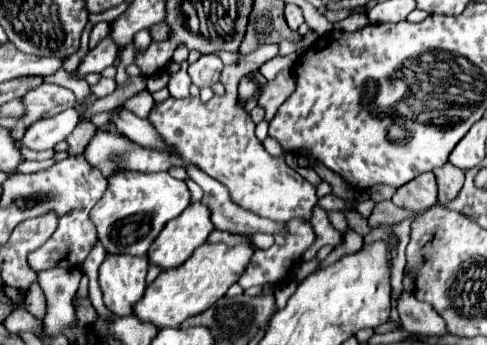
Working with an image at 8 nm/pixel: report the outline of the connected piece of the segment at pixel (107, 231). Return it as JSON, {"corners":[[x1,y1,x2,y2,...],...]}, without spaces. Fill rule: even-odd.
{"corners":[[115,171,109,179,105,195,91,209,89,217,97,227,99,241,107,253,147,255,149,245,161,233,167,221,181,215,191,203,191,193,185,181,171,177,167,171,161,173,139,173,139,171]]}

